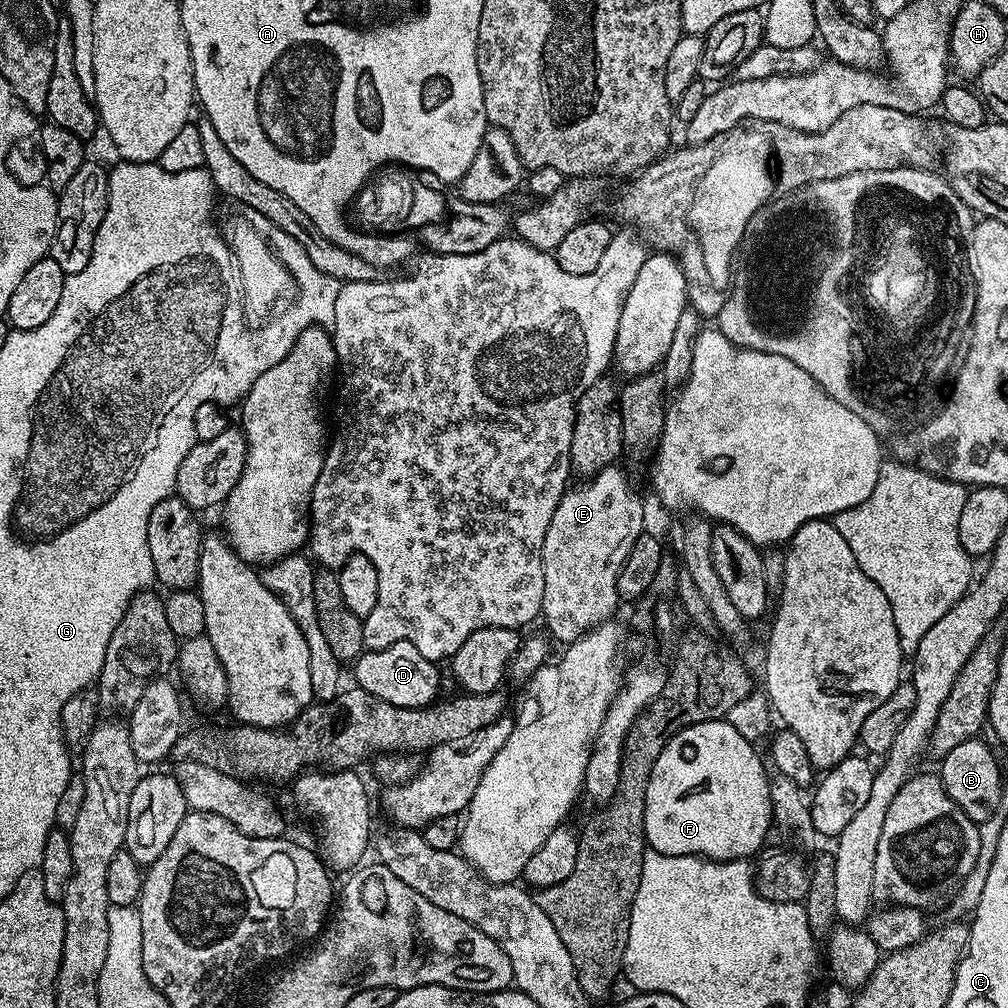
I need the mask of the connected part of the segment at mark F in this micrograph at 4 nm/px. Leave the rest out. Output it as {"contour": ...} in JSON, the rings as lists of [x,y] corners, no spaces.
{"contour":[[[727,719],[695,724],[682,730],[674,738],[670,738],[662,754],[658,754],[658,762],[654,762],[650,770],[650,782],[646,786],[644,838],[647,847],[653,852],[661,852],[667,856],[702,856],[709,860],[748,860],[752,858],[752,855],[755,857],[761,851],[759,848],[763,846],[764,839],[768,836],[768,828],[770,830],[773,827],[770,786],[768,785],[769,769],[764,768],[759,754],[756,753],[756,748],[757,745],[744,738],[734,726],[728,724]]]}

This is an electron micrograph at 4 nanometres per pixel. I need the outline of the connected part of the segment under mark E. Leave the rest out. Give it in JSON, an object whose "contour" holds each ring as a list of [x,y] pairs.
{"contour":[[[620,466],[604,468],[595,476],[587,477],[575,488],[569,487],[554,510],[554,518],[550,518],[550,530],[546,530],[546,538],[542,546],[542,562],[544,563],[544,589],[542,590],[542,621],[548,627],[547,635],[561,640],[567,646],[582,638],[592,628],[605,624],[617,614],[618,574],[626,562],[626,554],[630,554],[630,546],[639,536],[645,535],[644,504],[638,493],[632,489],[626,473]]]}

